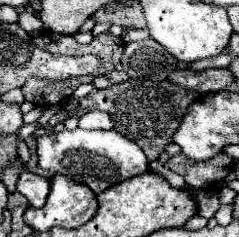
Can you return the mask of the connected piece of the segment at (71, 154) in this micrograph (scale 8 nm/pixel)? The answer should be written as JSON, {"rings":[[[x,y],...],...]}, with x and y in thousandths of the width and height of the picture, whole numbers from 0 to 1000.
{"rings":[[[318,540],[318,549],[259,549],[159,582],[159,700],[184,717],[268,734],[310,768],[377,785],[393,819],[418,819],[469,776],[603,734],[619,717],[619,675],[611,650],[569,616],[569,599],[519,582],[485,549]]]}

